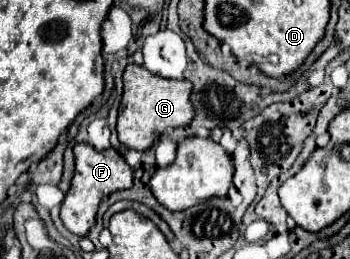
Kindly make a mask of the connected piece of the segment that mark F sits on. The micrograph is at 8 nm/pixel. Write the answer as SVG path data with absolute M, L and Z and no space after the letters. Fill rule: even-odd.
M76 145L74 157L76 157L76 173L74 173L74 179L72 179L72 187L66 193L66 199L62 203L60 217L62 217L68 231L76 233L78 237L86 237L90 227L96 221L100 201L114 191L130 189L132 181L134 181L134 169L112 147L98 151L92 145Z

